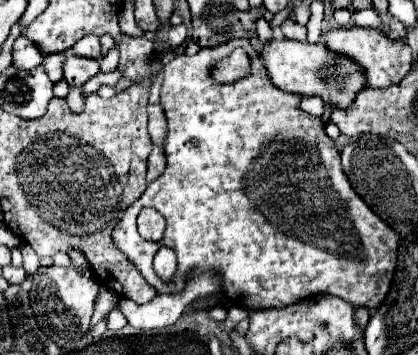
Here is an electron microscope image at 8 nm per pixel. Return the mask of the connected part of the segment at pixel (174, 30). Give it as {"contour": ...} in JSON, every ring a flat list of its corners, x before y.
{"contour":[[178,24,178,26,172,26,170,32,168,32,168,42,172,48,180,48,186,40,186,26,184,24]]}

